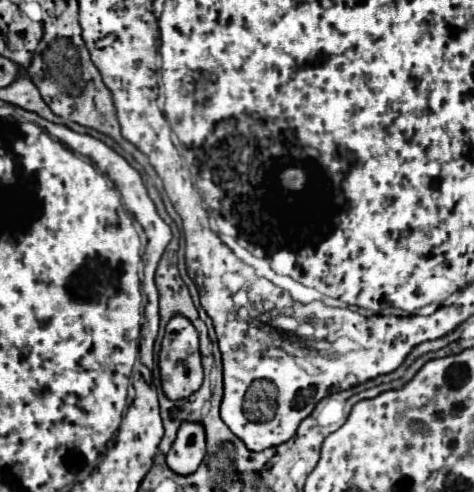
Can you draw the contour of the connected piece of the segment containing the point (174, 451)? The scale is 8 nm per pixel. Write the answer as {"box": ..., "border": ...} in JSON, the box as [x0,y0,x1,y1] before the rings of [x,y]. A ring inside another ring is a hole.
{"box":[166,422,206,476],"border":[[[182,422],[174,446],[166,454],[166,464],[174,474],[188,476],[196,472],[204,454],[206,454],[206,444],[204,444],[202,424]]]}

